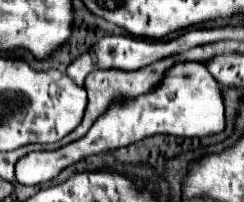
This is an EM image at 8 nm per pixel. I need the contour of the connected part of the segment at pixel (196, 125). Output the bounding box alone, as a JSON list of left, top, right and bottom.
[16,63,226,185]

